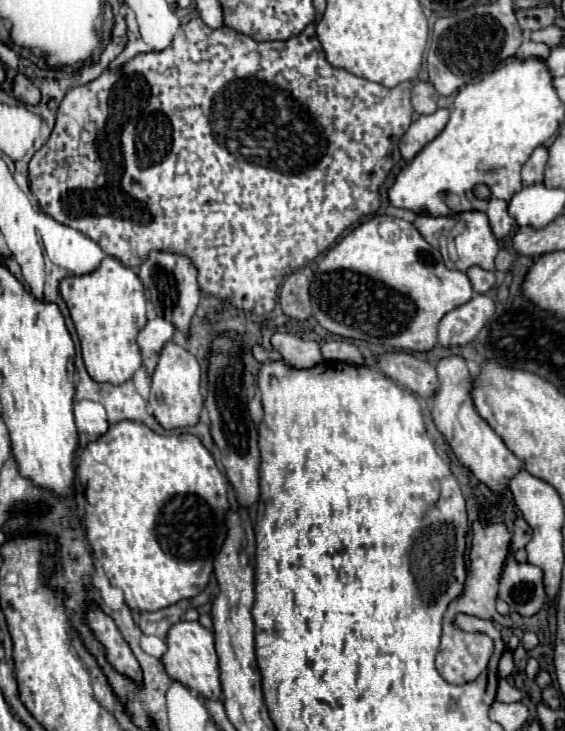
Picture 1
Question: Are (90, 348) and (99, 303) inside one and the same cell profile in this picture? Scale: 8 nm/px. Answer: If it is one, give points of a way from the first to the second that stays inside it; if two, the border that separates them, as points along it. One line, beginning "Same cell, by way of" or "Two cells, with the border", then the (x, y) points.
Same cell, by way of (92, 309)

